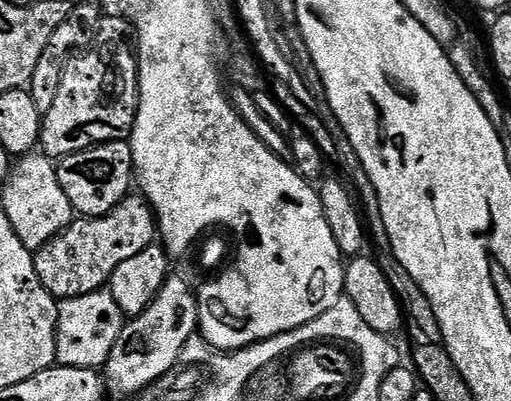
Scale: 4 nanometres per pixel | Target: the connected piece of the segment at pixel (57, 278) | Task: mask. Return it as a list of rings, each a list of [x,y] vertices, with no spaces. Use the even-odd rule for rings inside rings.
[[[129,193],[106,216],[101,218],[77,217],[58,236],[42,249],[35,251],[38,280],[53,298],[77,298],[107,287],[114,276],[114,268],[142,252],[142,248],[157,241],[156,213],[152,205],[139,193]]]

